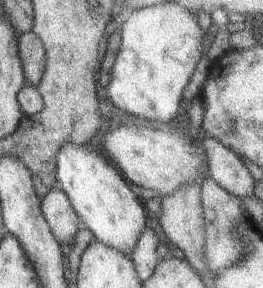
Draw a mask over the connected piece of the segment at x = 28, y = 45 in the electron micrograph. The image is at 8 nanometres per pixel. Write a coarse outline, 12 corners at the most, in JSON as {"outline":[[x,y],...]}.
{"outline":[[27,31],[16,36],[26,82],[37,87],[45,67],[42,42]]}

